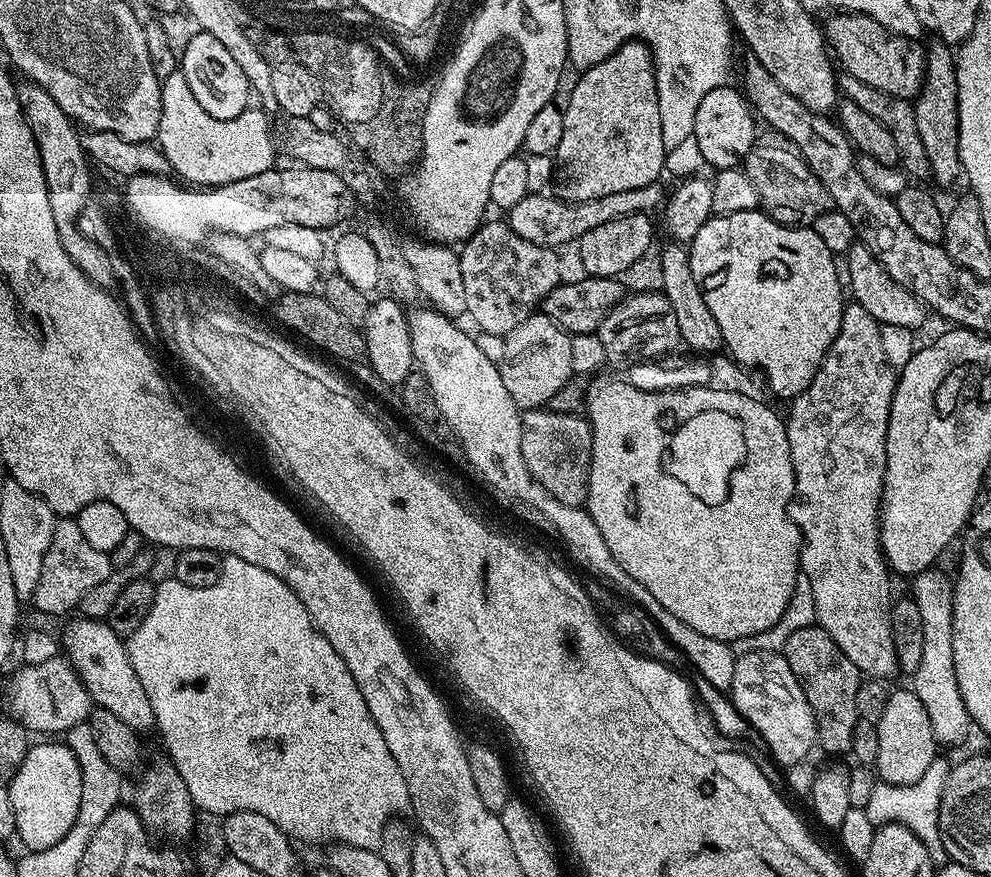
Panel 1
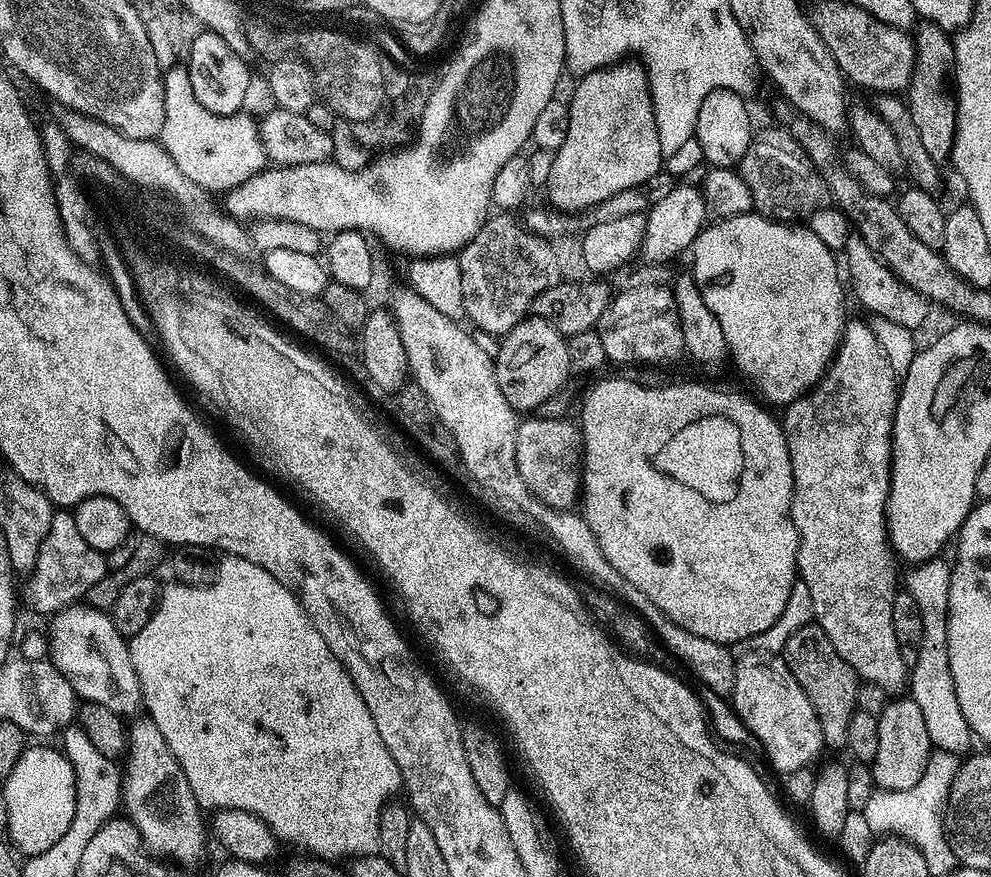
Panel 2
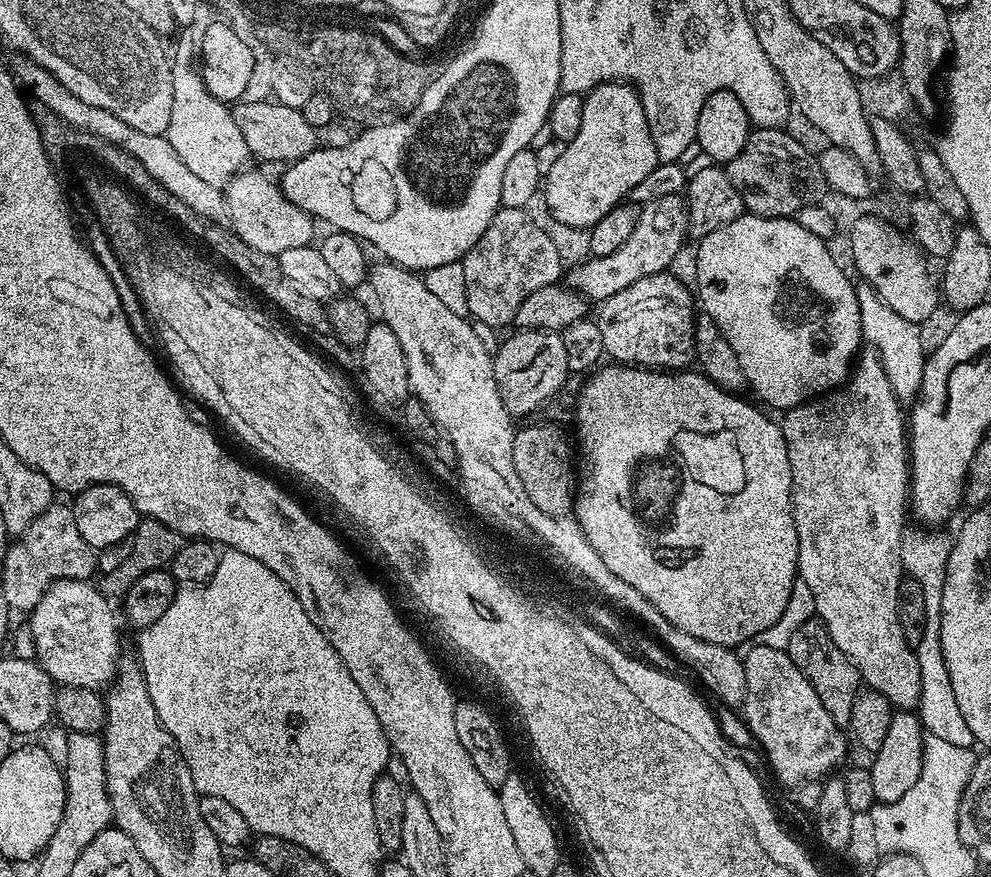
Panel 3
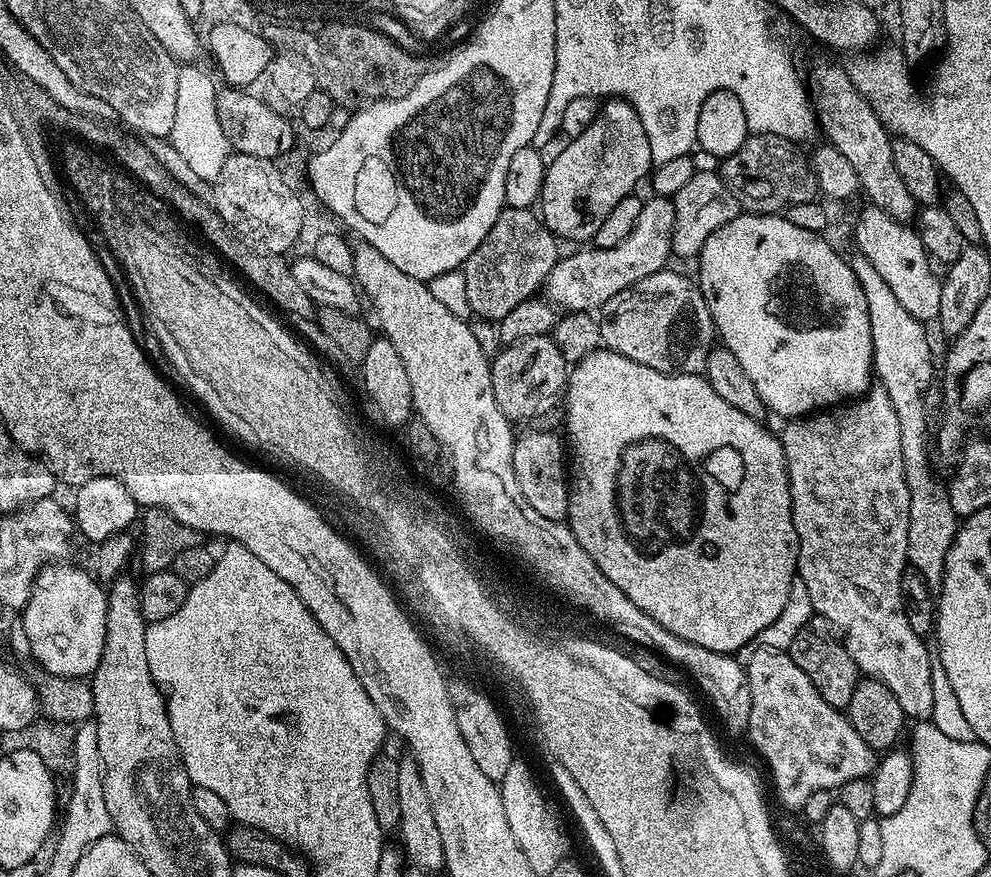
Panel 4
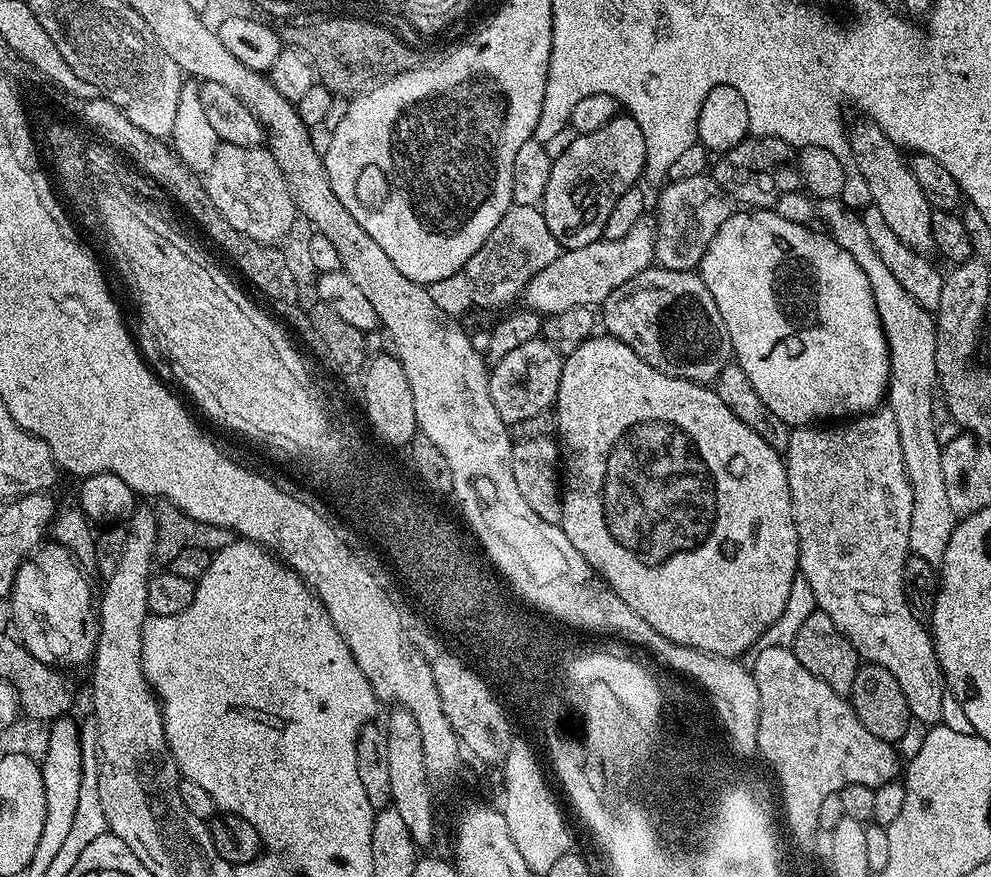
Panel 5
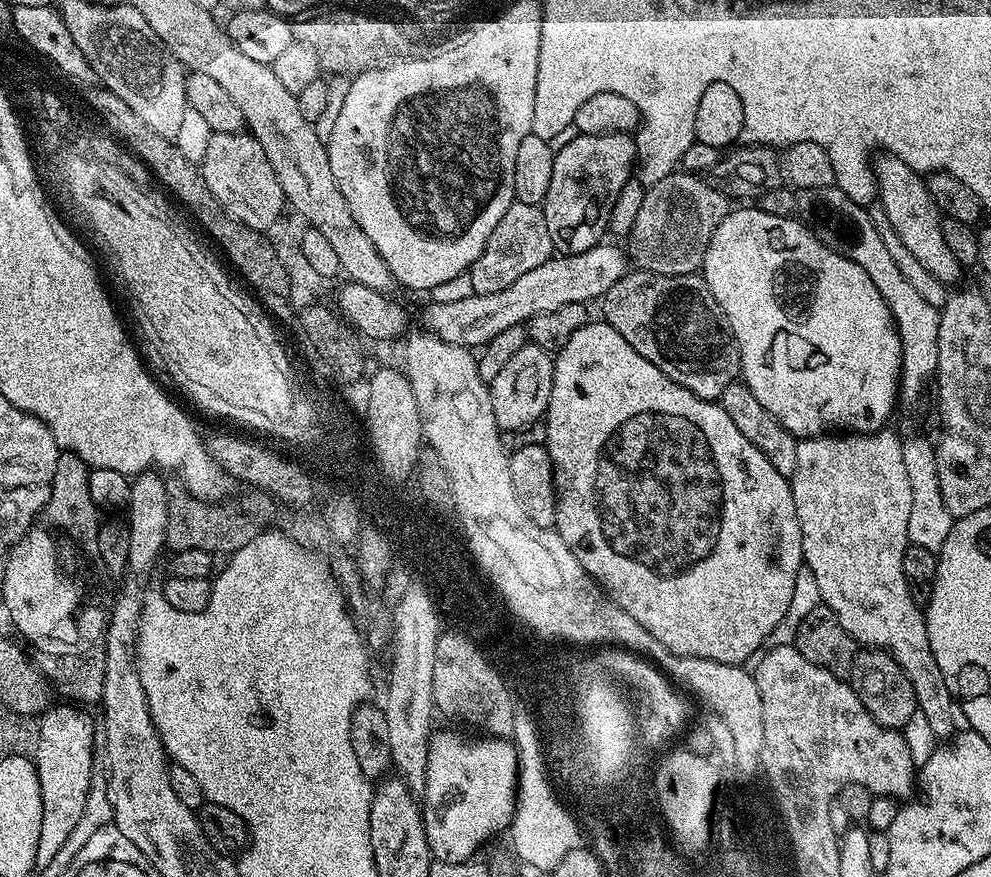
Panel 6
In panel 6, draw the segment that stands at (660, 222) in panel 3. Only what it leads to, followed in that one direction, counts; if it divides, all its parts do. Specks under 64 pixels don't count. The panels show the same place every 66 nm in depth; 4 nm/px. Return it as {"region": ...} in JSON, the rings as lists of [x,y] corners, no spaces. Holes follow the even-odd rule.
{"region":[[[598,243],[582,254],[553,255],[551,260],[542,262],[542,266],[522,274],[522,278],[506,286],[506,290],[498,290],[494,294],[473,294],[458,302],[429,303],[423,327],[446,342],[476,350],[494,338],[494,334],[502,334],[502,330],[510,330],[510,326],[527,325],[538,314],[550,314],[550,310],[571,304],[587,305],[588,300],[599,301],[630,268],[625,249],[623,252],[608,243]]]}

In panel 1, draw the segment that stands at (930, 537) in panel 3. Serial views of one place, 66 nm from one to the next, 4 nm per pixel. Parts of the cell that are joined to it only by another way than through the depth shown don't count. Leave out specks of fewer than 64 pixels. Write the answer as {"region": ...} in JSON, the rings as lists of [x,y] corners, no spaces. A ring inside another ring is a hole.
{"region":[[[933,566],[911,577],[910,599],[922,613],[922,659],[916,672],[911,673],[911,691],[918,694],[926,715],[930,718],[930,730],[934,730],[937,745],[956,748],[968,740],[968,731],[974,725],[962,702],[962,690],[958,690],[958,674],[954,674],[954,622],[952,621],[952,590],[950,576]]]}

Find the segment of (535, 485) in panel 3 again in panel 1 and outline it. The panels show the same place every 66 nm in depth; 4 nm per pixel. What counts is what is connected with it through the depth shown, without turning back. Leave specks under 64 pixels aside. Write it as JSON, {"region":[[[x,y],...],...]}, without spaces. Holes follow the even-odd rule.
{"region":[[[547,407],[534,408],[523,413],[522,458],[528,472],[535,478],[544,491],[549,492],[555,500],[571,508],[579,508],[588,499],[588,475],[592,461],[592,427],[580,414],[558,414],[549,412]]]}

